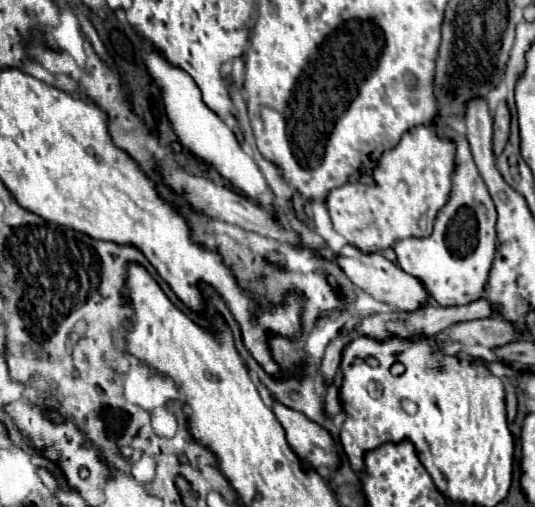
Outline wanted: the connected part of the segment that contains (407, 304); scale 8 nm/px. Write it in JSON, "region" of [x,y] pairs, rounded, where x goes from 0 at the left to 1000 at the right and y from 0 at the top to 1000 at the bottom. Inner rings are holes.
{"region":[[[643,483],[639,495],[628,507],[632,527],[639,531],[639,538],[650,546],[650,554],[658,562],[665,562],[669,570],[677,570],[680,578],[695,582],[699,590],[744,606],[748,613],[778,613],[785,609],[796,594],[800,594],[800,574],[796,566],[785,558],[785,550],[755,538],[744,523],[736,523],[733,515],[725,515],[721,507],[714,507],[710,499],[677,499],[658,483]]]}

